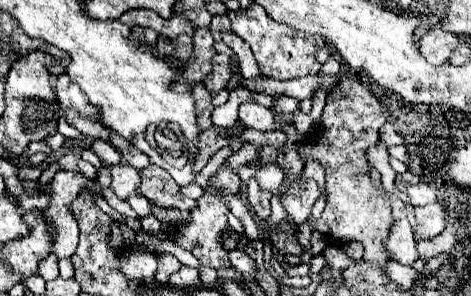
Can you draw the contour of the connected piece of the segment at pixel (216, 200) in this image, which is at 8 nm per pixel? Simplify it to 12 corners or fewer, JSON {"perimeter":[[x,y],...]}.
{"perimeter":[[220,165],[192,221],[176,227],[174,243],[206,267],[228,269],[222,233],[226,195],[240,192],[240,177]]}

